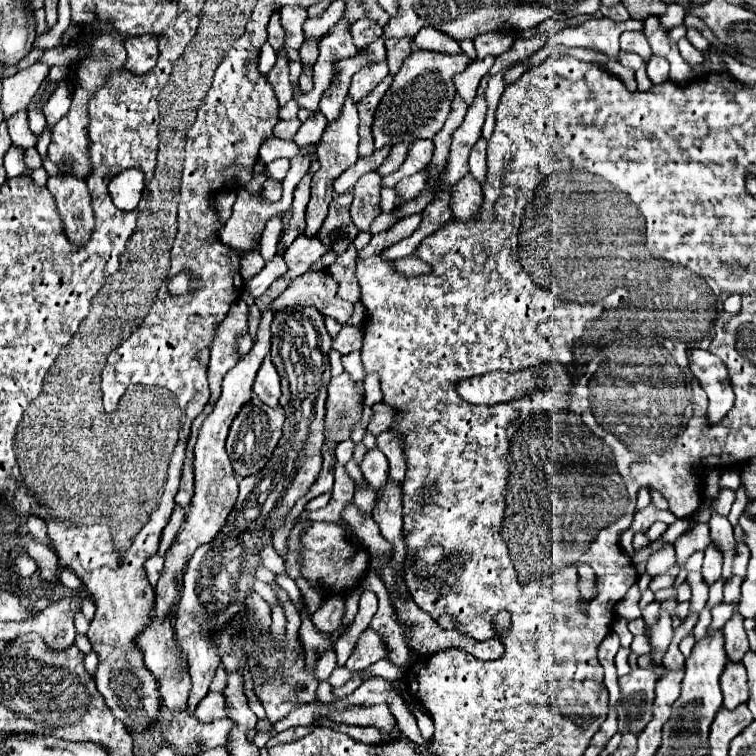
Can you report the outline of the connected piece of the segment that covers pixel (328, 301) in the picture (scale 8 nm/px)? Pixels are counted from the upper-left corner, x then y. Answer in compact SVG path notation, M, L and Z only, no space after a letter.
M307 271L293 279L289 289L285 289L271 305L273 311L281 311L295 305L315 305L325 317L335 317L341 325L353 313L353 303L337 297L337 281L329 271Z

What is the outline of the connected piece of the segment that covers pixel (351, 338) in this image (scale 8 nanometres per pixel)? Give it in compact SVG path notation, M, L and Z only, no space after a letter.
M345 325L333 339L333 349L337 349L341 355L349 355L361 349L361 341L363 341L363 327Z

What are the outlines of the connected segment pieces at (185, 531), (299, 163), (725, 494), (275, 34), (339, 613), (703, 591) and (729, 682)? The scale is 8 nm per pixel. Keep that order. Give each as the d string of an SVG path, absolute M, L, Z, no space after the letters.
M271 309L263 311L263 319L259 325L257 341L255 341L253 349L245 357L241 357L239 363L225 375L223 393L213 409L213 413L205 419L205 423L199 431L199 439L195 445L195 495L193 495L191 505L187 509L187 517L185 517L183 527L181 527L175 543L171 545L171 549L165 555L165 567L163 567L159 583L155 587L155 615L159 621L165 621L169 617L169 613L177 609L177 601L181 597L181 591L179 591L181 567L185 567L189 563L189 559L197 551L197 547L211 543L219 535L219 531L227 523L229 513L235 507L235 501L239 495L239 481L235 479L231 459L225 451L225 441L227 441L227 433L229 433L233 419L237 417L241 407L245 403L249 403L253 397L253 381L257 377L257 371L259 371L265 355L271 349L271 331L269 331L271 319L273 319L273 311Z
M309 145L309 147L303 147L303 149L299 149L299 151L301 151L301 157L291 159L291 169L289 169L289 173L287 173L287 177L285 177L283 197L281 197L279 201L271 203L267 200L263 200L263 197L261 197L263 184L267 179L265 170L258 176L253 177L243 189L237 191L237 201L235 201L235 205L233 205L233 215L229 217L229 221L227 221L227 223L223 225L223 229L219 231L221 243L231 245L231 247L241 249L241 251L255 251L255 249L259 249L259 245L261 245L261 235L263 235L263 229L265 229L265 223L267 223L271 217L275 217L277 213L287 211L287 209L291 207L295 187L297 187L297 183L303 179L303 175L309 171L309 159L307 159L307 155L309 155L309 151L311 151L311 145Z
M723 489L723 491L719 493L719 497L717 497L717 501L711 503L711 505L713 505L721 515L727 515L729 509L731 509L731 505L733 505L733 501L735 501L735 493L733 493L731 489Z
M275 11L275 13L271 15L267 31L267 41L277 51L285 42L285 29L283 29L283 25L281 25L281 15L279 15L279 11Z
M333 593L329 595L321 609L313 613L313 623L319 631L337 631L341 627L345 615L345 595Z
M691 571L689 573L689 585L691 585L691 591L693 591L691 609L695 613L699 613L705 607L705 603L707 603L707 591L709 591L709 587L705 585L701 573L697 573L697 571Z
M727 661L725 671L721 675L721 691L723 691L723 705L727 709L737 707L739 703L747 701L747 671L743 663Z

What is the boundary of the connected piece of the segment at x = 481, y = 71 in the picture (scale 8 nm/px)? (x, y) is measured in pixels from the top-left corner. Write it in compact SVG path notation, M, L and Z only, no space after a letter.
M487 55L485 59L479 59L479 61L471 61L469 67L461 75L457 75L457 79L453 79L453 83L457 87L457 93L461 95L461 99L467 105L473 103L477 87L479 87L479 81L489 71L493 61L495 61L495 57L491 57L491 55Z

